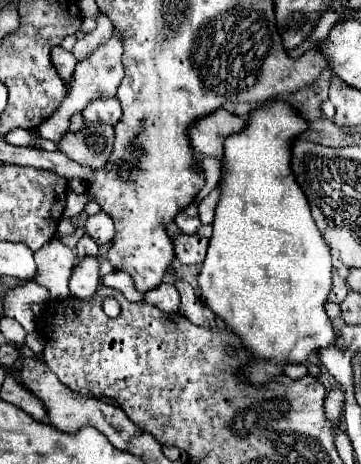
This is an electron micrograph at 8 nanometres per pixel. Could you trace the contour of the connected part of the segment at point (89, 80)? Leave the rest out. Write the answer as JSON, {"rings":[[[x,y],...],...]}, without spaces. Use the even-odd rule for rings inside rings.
{"rings":[[[114,29],[112,37],[102,43],[98,49],[94,49],[94,53],[90,53],[86,59],[78,61],[76,69],[74,69],[74,79],[72,83],[68,85],[68,95],[66,99],[62,101],[62,105],[58,107],[56,113],[52,113],[50,121],[44,121],[40,127],[38,127],[38,133],[40,137],[44,139],[50,139],[50,141],[58,141],[62,137],[64,131],[68,131],[70,127],[70,117],[76,113],[76,111],[82,111],[88,101],[92,99],[98,99],[98,97],[112,97],[120,85],[124,77],[124,69],[122,69],[122,33],[118,29]]]}

